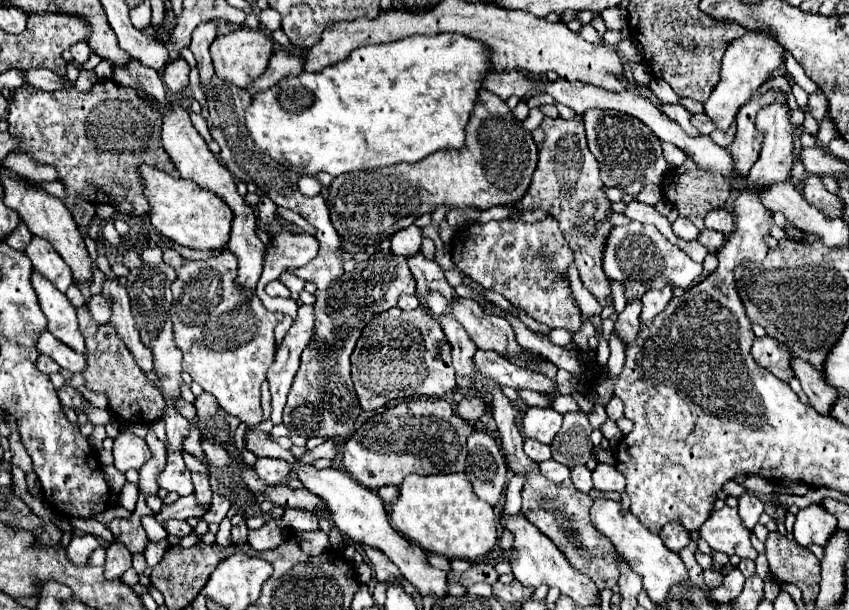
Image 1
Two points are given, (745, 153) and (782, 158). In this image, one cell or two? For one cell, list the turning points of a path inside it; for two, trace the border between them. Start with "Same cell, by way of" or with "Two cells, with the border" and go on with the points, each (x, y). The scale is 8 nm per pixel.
Two cells, with the border (747, 177), (752, 166), (760, 157), (765, 136), (764, 132), (756, 128), (758, 112), (763, 111), (764, 108), (773, 103), (787, 104)

